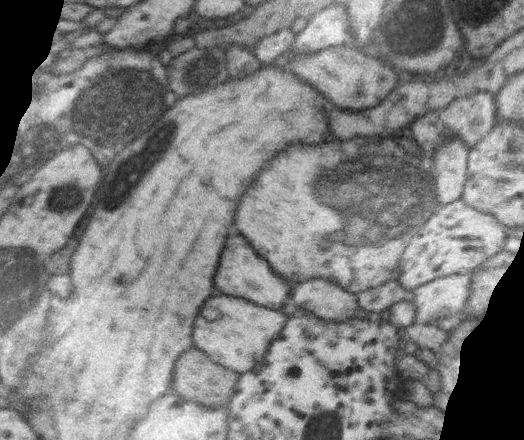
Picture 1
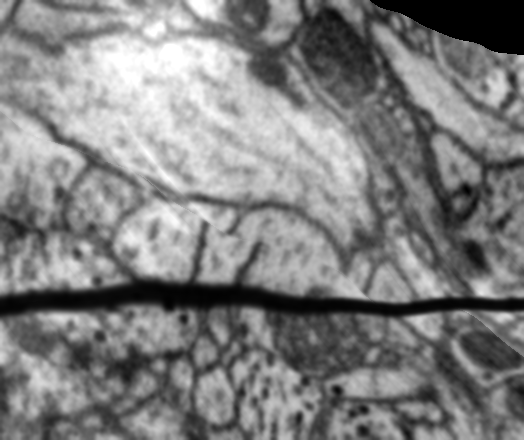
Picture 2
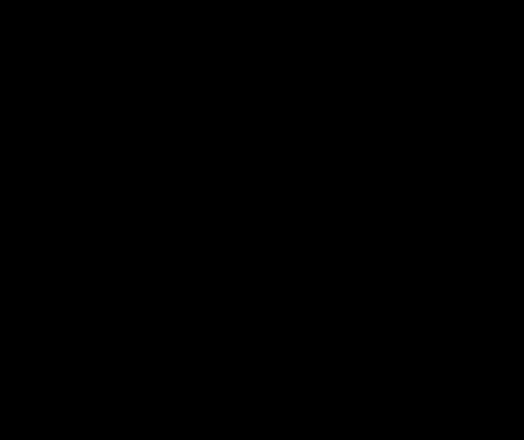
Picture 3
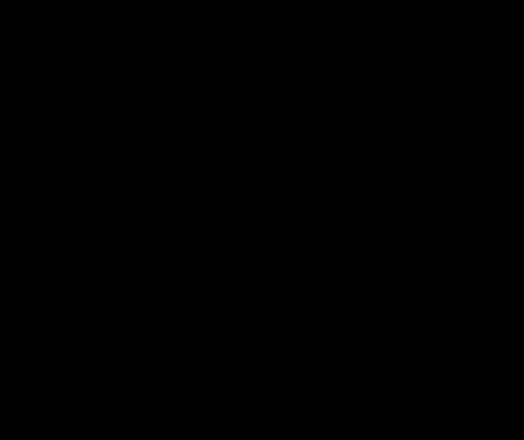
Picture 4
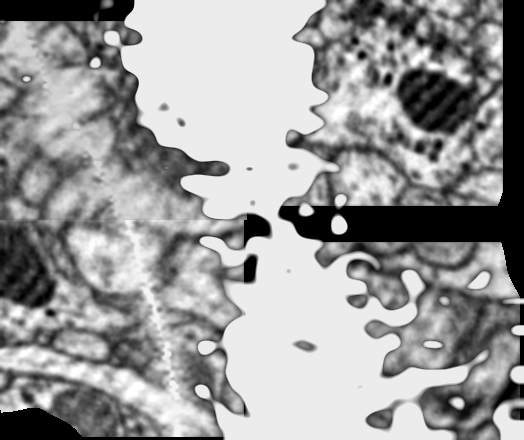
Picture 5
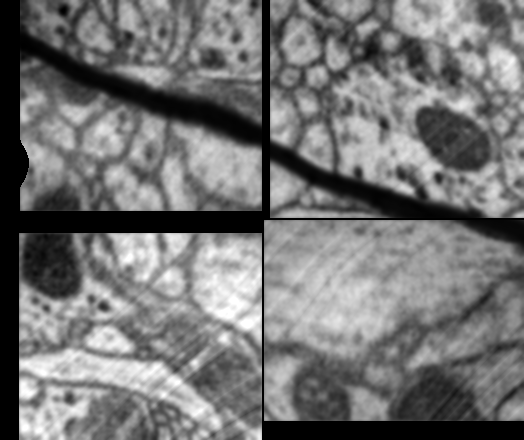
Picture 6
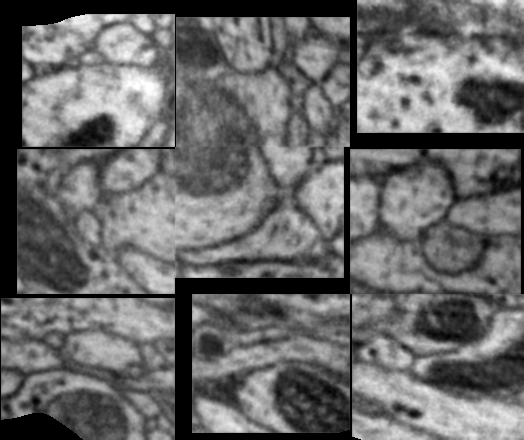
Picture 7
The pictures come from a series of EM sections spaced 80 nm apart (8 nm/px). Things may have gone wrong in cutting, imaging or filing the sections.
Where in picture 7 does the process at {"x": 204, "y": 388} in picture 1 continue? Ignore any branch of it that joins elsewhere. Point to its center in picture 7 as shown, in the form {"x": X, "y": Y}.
{"x": 449, "y": 250}

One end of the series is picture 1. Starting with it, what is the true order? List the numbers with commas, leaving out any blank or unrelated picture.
1, 2, 6, 5, 7

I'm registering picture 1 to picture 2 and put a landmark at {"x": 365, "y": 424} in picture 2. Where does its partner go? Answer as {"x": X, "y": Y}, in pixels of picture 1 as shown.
{"x": 489, "y": 168}

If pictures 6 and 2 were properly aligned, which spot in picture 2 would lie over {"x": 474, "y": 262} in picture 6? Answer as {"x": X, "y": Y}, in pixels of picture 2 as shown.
{"x": 79, "y": 90}

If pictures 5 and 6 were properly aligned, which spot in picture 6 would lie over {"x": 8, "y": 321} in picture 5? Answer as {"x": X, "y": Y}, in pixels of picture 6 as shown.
{"x": 41, "y": 322}

